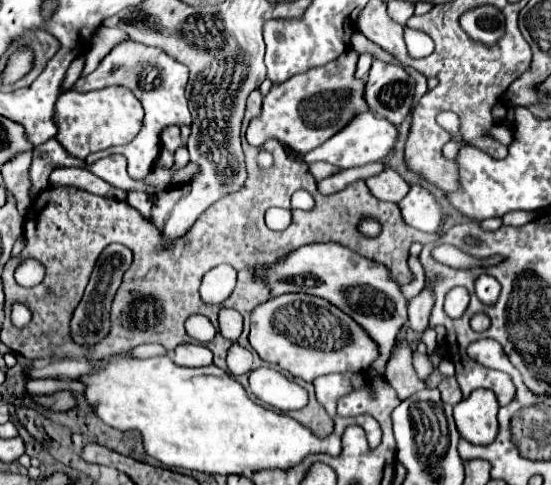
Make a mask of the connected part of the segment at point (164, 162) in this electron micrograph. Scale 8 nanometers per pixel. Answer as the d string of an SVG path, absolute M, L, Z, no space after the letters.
M161 149L159 157L155 161L155 167L159 167L159 169L175 169L175 155L169 149Z

